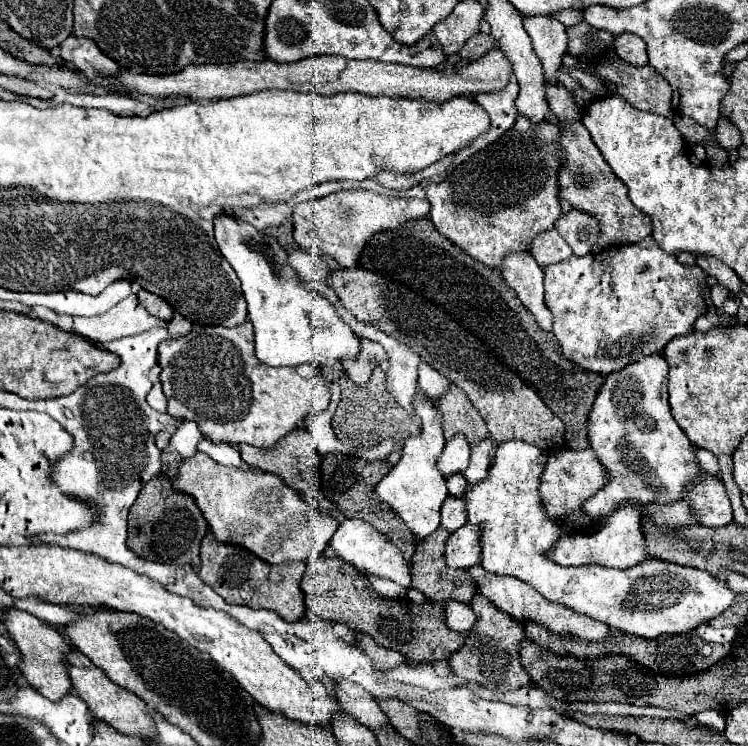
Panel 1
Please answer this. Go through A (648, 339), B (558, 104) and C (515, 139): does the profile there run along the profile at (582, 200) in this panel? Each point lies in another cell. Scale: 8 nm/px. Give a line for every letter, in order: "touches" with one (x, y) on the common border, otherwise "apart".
A: touches (623, 244)
B: touches (571, 119)
C: touches (560, 163)

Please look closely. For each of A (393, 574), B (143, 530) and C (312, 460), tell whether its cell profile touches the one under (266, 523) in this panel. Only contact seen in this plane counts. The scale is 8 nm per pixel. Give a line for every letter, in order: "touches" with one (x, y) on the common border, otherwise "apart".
A: touches (334, 533)
B: touches (193, 501)
C: touches (300, 494)

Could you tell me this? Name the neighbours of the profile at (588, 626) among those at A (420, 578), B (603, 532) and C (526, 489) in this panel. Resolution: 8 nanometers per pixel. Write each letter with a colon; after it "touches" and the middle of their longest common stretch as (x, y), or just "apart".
A: touches (471, 581)
B: apart
C: touches (545, 597)

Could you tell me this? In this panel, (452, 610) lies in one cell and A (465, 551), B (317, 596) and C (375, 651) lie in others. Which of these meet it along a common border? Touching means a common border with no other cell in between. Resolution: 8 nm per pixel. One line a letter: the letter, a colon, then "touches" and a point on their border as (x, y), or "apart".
A: apart
B: touches (450, 627)
C: apart

